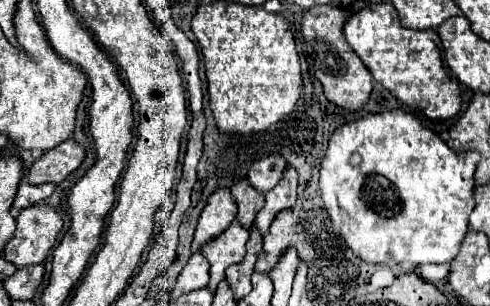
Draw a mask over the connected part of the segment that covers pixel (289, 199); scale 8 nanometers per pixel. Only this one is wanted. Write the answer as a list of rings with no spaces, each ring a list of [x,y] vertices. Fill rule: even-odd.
[[[287,166],[281,182],[265,194],[265,206],[259,210],[255,218],[255,228],[261,232],[261,236],[269,232],[273,218],[281,210],[289,210],[295,206],[295,196],[297,196],[297,172],[295,168]]]

